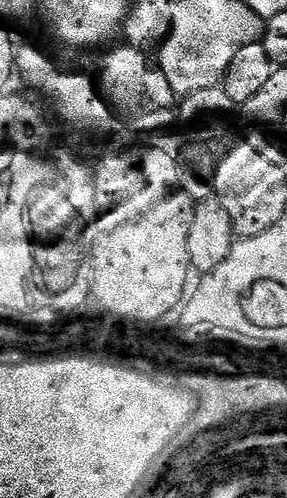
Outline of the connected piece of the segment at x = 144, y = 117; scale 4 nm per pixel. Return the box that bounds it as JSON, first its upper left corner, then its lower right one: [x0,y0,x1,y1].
[98,44,178,132]

